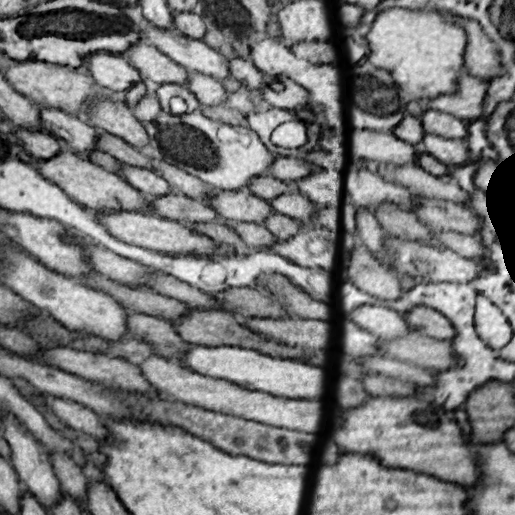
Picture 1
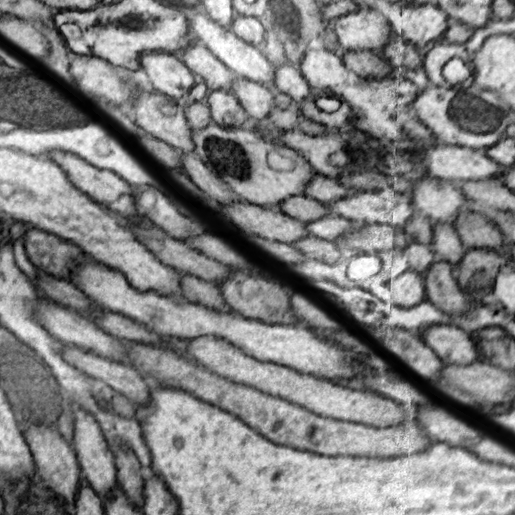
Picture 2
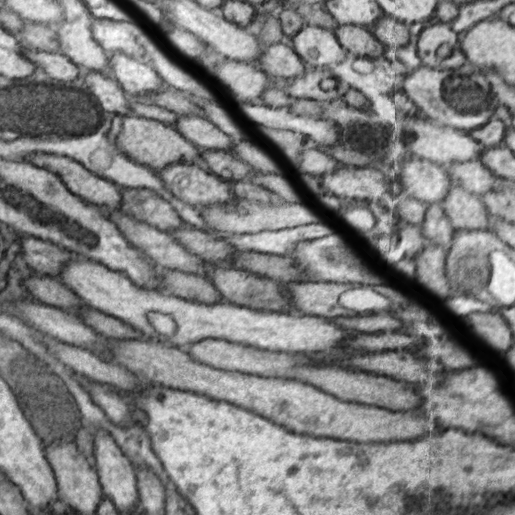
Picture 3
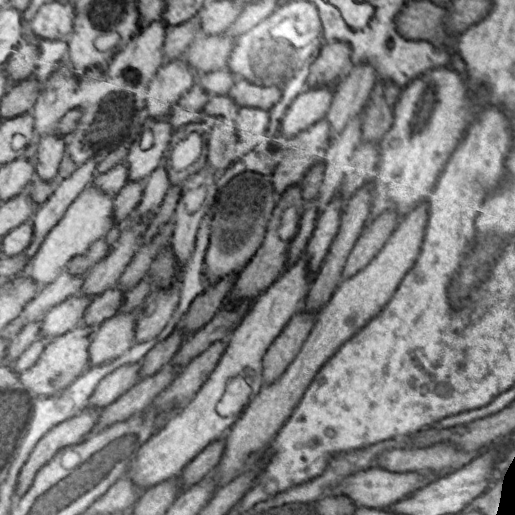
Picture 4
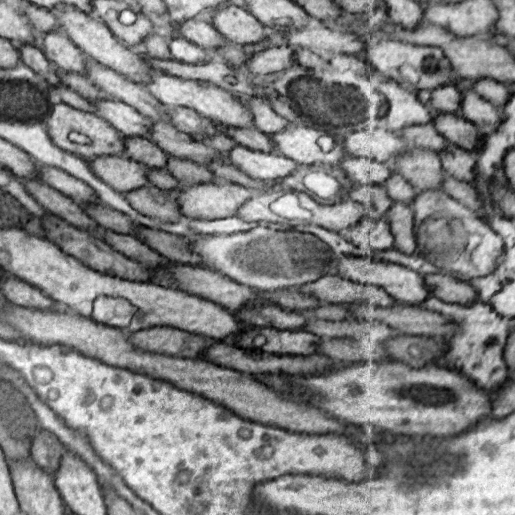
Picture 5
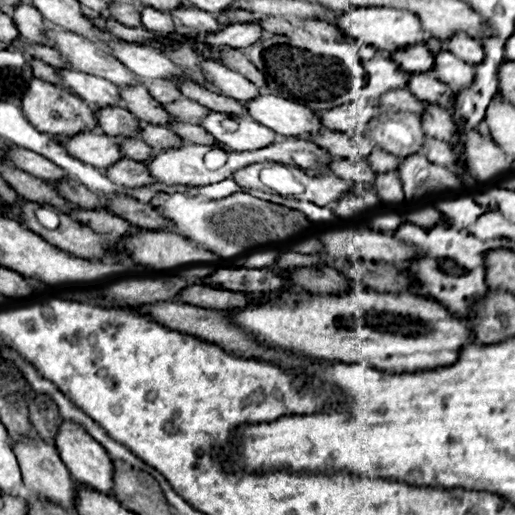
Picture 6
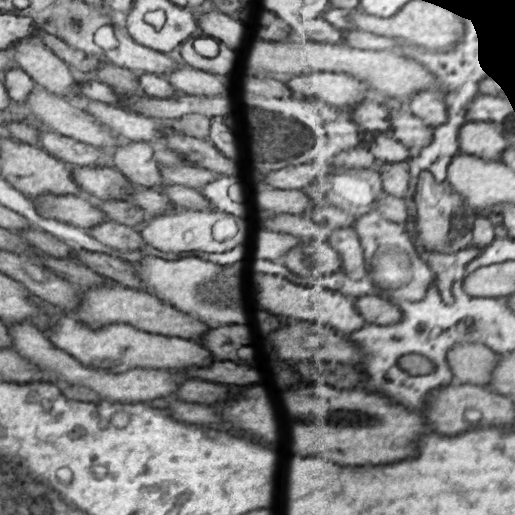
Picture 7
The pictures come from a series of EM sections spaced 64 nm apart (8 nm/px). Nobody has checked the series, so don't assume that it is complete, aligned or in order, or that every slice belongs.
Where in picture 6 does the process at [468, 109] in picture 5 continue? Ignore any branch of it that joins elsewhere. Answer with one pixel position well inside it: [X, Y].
[448, 68]

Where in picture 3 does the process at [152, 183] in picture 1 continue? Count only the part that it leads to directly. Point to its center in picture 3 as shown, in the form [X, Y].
[199, 132]

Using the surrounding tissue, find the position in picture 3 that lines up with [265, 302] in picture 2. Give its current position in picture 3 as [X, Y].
[276, 299]

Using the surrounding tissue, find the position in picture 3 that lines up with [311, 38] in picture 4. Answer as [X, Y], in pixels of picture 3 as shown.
[498, 298]

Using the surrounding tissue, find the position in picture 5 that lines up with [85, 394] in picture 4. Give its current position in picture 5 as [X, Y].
[68, 170]

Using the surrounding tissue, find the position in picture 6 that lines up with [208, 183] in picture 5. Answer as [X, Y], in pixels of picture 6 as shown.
[192, 152]

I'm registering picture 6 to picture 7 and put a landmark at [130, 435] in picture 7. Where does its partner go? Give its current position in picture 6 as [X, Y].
[126, 339]

